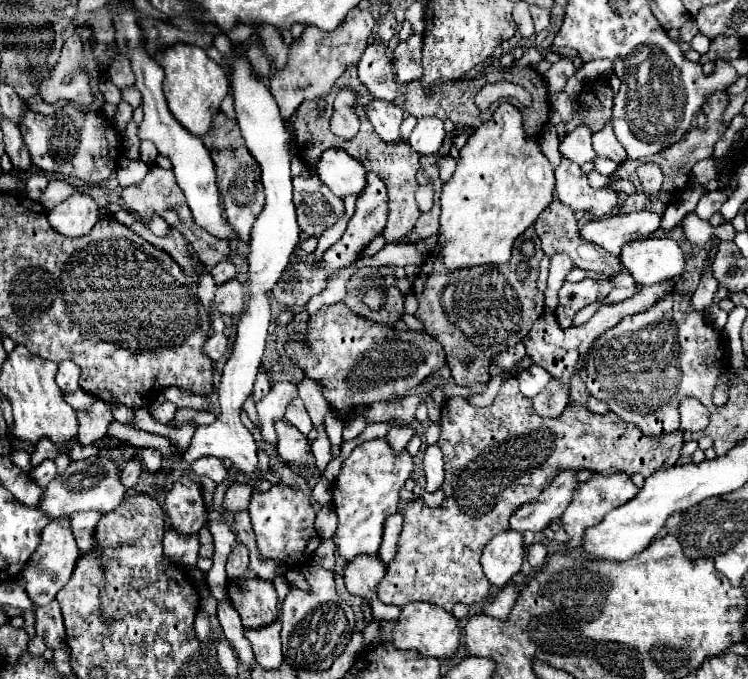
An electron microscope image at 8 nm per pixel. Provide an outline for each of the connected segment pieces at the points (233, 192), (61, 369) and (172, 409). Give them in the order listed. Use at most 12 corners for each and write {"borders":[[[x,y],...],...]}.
{"borders":[[[222,112],[204,136],[226,220],[248,242],[264,208],[260,166]],[[72,360],[58,364],[56,384],[62,392],[80,388],[80,366]],[[154,401],[149,414],[167,424],[175,417],[177,406]]]}

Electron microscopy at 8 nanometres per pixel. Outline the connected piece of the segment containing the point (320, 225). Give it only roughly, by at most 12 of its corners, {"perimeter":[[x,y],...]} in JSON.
{"perimeter":[[316,172],[292,178],[298,224],[320,236],[344,214]]}

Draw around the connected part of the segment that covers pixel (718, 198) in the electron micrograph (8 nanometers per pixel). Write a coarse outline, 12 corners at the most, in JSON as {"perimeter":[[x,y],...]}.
{"perimeter":[[714,190],[698,200],[696,214],[708,220],[726,202],[726,194]]}

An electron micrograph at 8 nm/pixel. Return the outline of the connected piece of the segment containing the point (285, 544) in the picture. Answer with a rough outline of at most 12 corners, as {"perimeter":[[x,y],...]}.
{"perimeter":[[254,488],[248,512],[262,556],[312,558],[316,512],[300,488]]}

